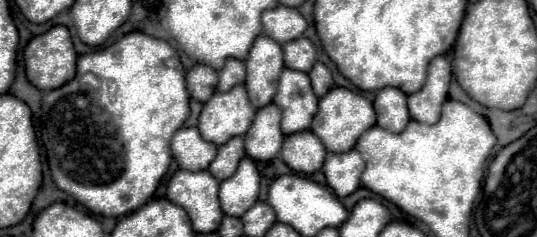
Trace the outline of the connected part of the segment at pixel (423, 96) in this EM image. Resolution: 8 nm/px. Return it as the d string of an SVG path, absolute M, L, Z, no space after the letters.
M436 56L428 66L428 80L416 94L408 96L410 116L424 124L436 124L440 108L448 98L452 80L452 60L448 56Z

